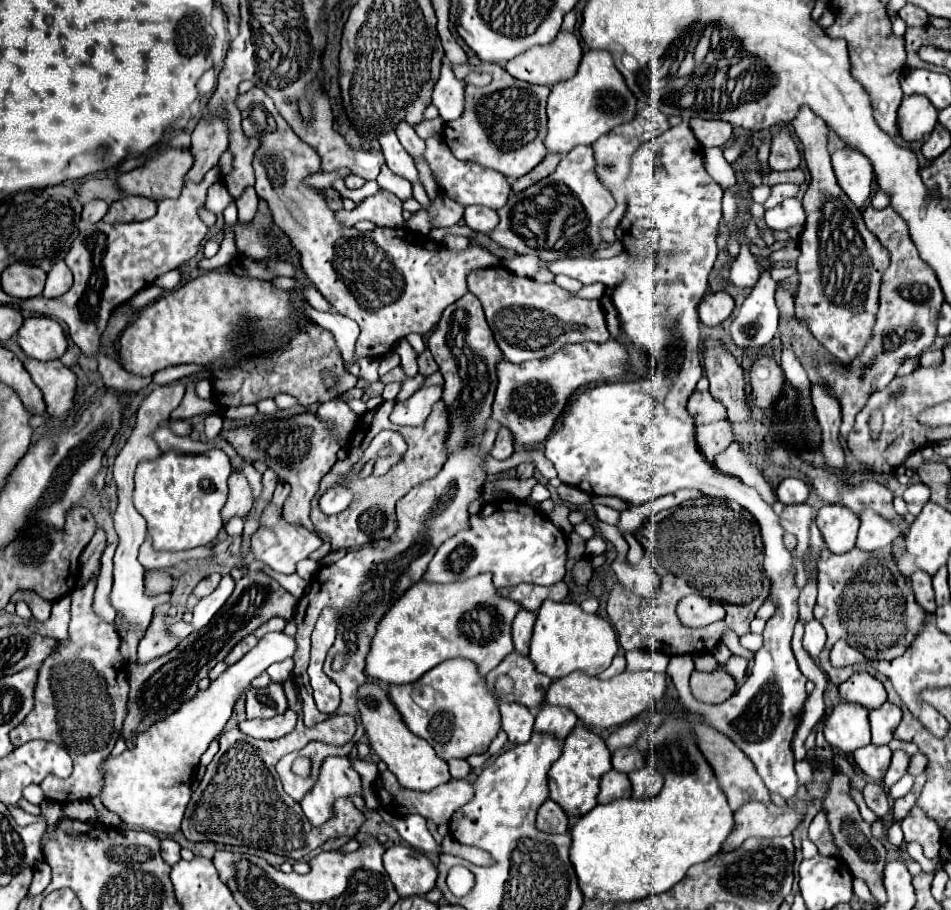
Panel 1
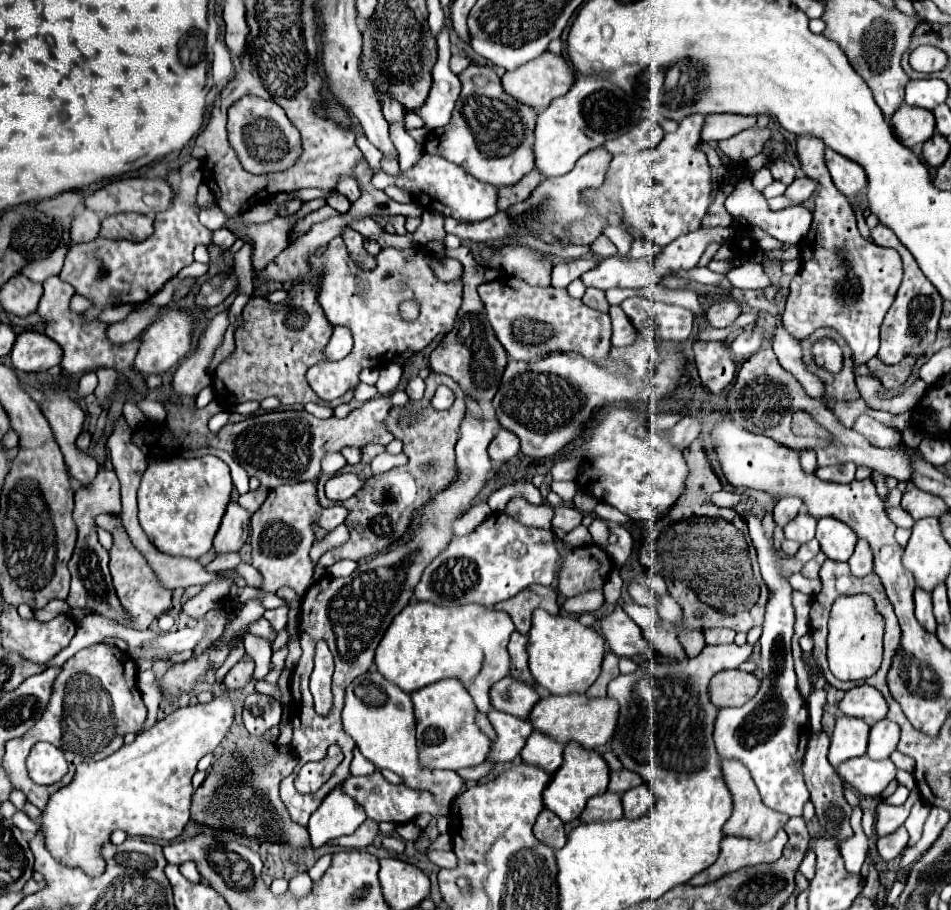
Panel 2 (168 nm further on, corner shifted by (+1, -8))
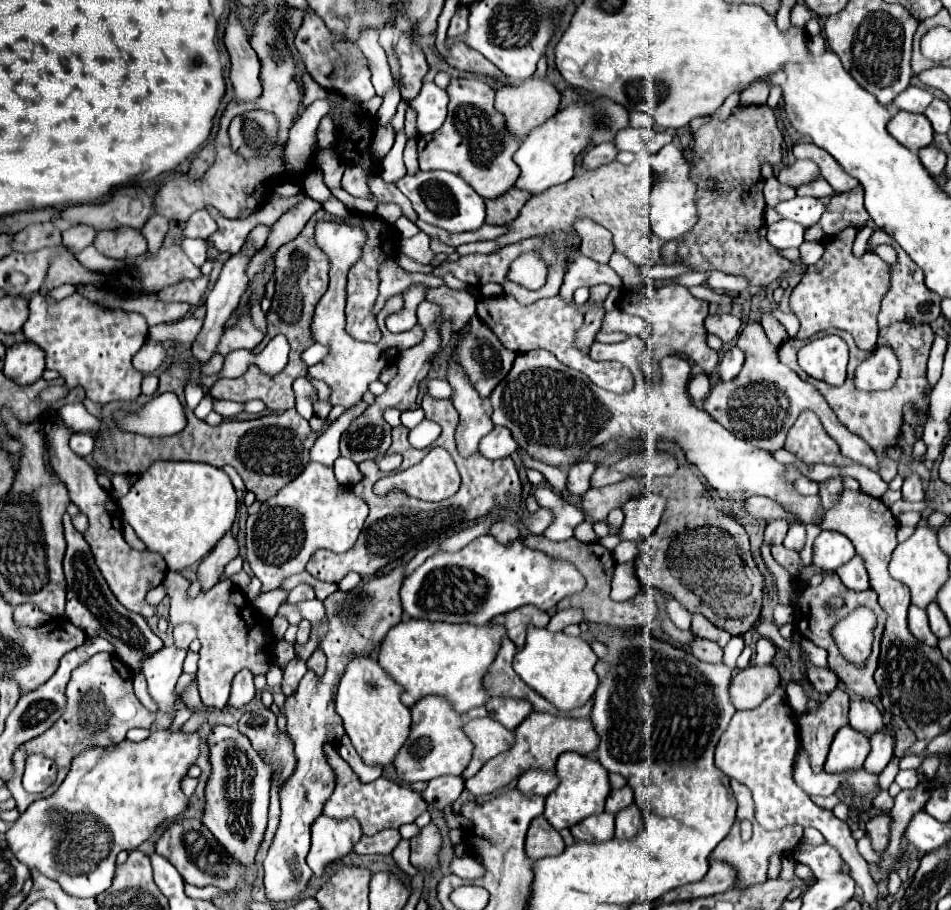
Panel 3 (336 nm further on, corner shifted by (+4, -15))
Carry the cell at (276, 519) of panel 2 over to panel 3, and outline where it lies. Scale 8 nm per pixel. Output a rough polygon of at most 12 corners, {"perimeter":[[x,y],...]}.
{"perimeter":[[317,462],[247,518],[263,590],[347,552],[369,514]]}

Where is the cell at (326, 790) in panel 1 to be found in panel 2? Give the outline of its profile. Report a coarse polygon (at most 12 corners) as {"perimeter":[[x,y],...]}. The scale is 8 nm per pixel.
{"perimeter":[[334,789],[312,813],[312,849],[354,833],[364,809]]}

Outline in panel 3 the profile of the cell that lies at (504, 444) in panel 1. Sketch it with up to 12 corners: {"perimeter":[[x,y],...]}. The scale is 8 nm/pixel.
{"perimeter":[[495,426],[479,444],[489,460],[507,458],[519,450],[511,432]]}

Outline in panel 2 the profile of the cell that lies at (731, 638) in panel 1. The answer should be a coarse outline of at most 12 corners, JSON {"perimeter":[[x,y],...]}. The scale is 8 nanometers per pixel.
{"perimeter":[[704,629],[708,643],[732,643],[734,631]]}

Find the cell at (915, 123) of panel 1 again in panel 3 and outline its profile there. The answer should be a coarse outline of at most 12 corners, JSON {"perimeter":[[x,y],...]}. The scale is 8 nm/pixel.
{"perimeter":[[897,112],[887,132],[913,152],[933,144],[923,114]]}

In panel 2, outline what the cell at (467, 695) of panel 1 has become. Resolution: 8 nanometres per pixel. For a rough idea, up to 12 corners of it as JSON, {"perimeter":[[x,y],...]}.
{"perimeter":[[460,681],[412,695],[418,759],[474,767],[490,739]]}

